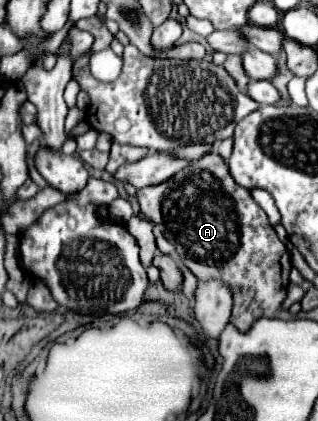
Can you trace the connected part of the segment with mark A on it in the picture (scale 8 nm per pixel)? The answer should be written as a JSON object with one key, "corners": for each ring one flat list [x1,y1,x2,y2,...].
{"corners":[[207,152,203,158,193,160,187,168,179,170,171,180,165,180,157,186,145,186,137,190,137,200,141,204,141,212,153,224,157,224,163,236,175,246,179,260,187,266,197,280,211,280,221,278,229,282,233,290,233,314,231,324,239,332,247,332,251,324,259,318,283,318,289,320,291,314,281,310,281,302,285,298,285,288,289,284,291,272,291,258,285,244,277,238,273,226,269,224,267,214,255,204,249,190,235,184,227,162,215,152]]}

